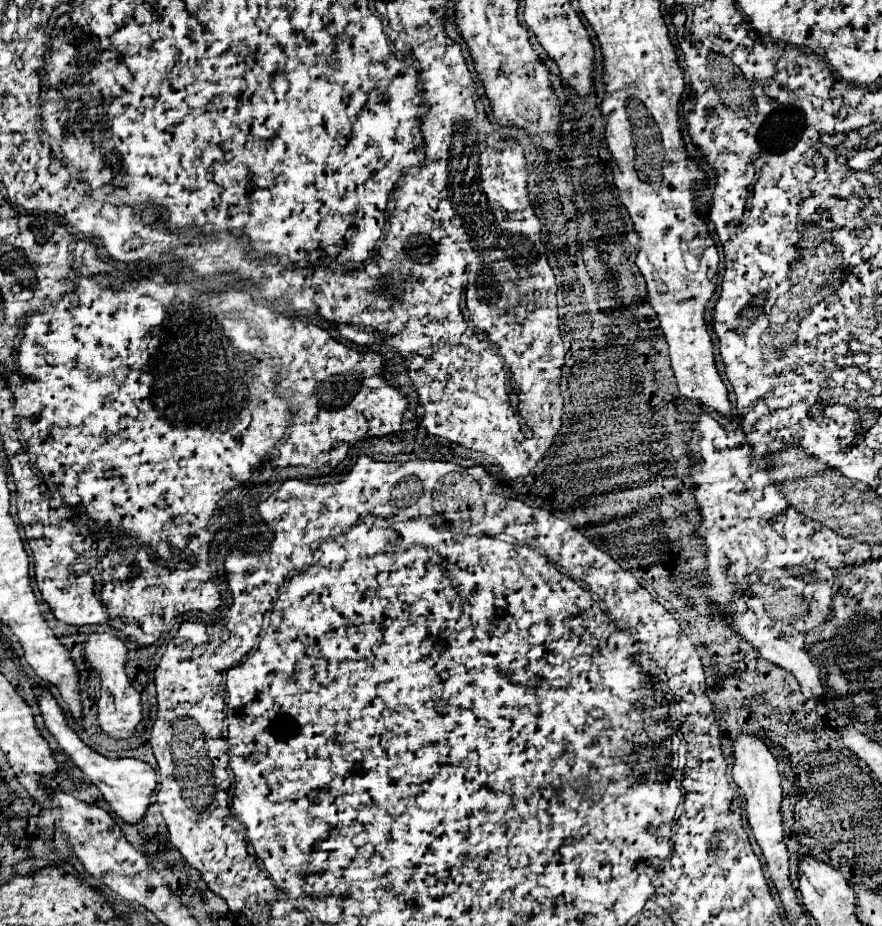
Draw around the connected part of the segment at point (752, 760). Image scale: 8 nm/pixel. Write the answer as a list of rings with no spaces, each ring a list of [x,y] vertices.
[[[738,735],[732,741],[732,757],[734,757],[734,767],[732,767],[732,779],[734,783],[744,791],[746,797],[746,813],[748,821],[752,827],[752,833],[762,849],[762,855],[766,859],[768,871],[772,875],[772,881],[776,889],[782,895],[788,895],[790,881],[788,881],[788,849],[784,845],[784,829],[782,829],[782,817],[780,817],[780,801],[782,801],[782,787],[780,787],[780,773],[778,773],[778,763],[776,757],[770,753],[766,743],[754,735]]]

